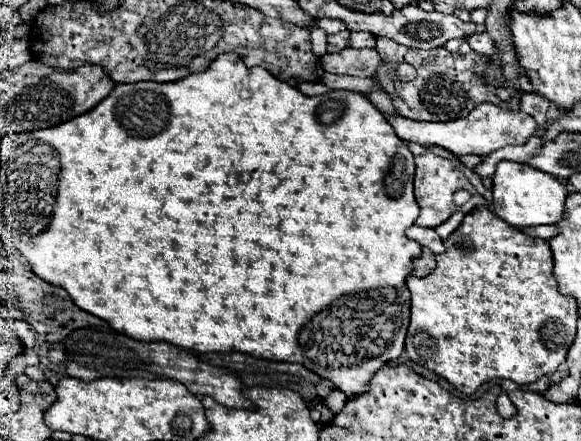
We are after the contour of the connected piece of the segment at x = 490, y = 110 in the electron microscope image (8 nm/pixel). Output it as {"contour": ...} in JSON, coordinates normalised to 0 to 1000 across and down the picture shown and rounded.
{"contour":[[[828,234],[804,265],[769,274],[769,279],[721,279],[711,270],[697,270],[690,261],[663,261],[663,270],[676,283],[680,302],[694,320],[714,320],[725,329],[756,329],[756,333],[773,338],[787,356],[800,351],[800,347],[835,356],[869,329],[904,329],[907,315],[924,293],[924,274],[914,261],[907,261],[900,252],[876,252],[876,247],[866,247],[849,234]]]}

